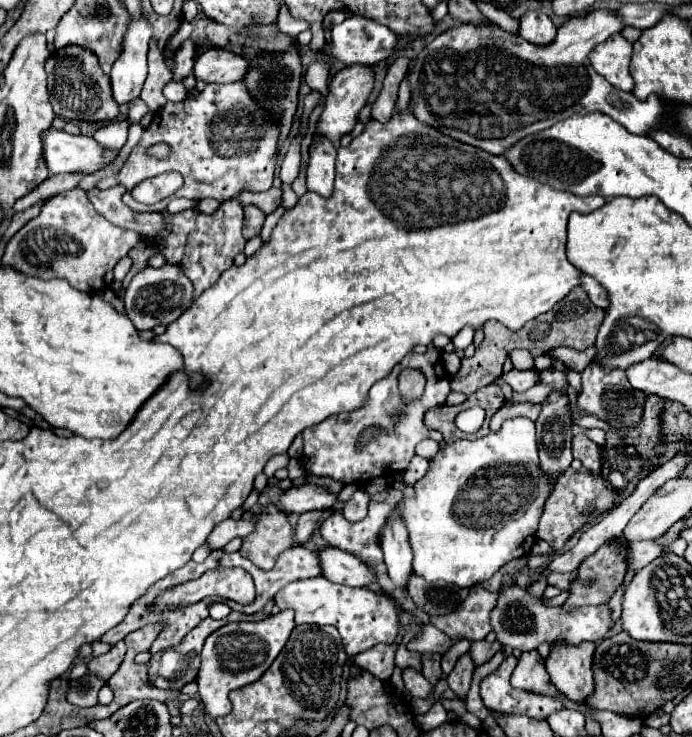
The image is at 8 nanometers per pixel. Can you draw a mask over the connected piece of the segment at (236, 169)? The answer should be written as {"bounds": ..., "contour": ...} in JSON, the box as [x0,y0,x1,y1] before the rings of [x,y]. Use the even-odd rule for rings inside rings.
{"bounds":[117,83,281,211],"contour":[[[209,83],[199,93],[199,97],[187,97],[179,103],[169,101],[153,115],[151,125],[143,131],[141,143],[133,147],[129,163],[117,175],[119,183],[127,189],[123,203],[135,211],[163,211],[169,199],[163,199],[155,205],[143,205],[133,199],[131,189],[149,177],[171,171],[183,175],[179,197],[193,201],[211,197],[223,203],[225,199],[231,199],[235,193],[239,193],[245,183],[249,183],[249,191],[267,191],[273,183],[279,133],[281,123],[273,121],[271,115],[255,103],[245,83]],[[157,143],[167,143],[171,147],[171,155],[165,159],[147,155],[147,147]]]}

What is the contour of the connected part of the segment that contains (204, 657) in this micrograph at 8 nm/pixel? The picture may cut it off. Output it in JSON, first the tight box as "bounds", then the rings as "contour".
{"bounds":[197,609,295,719],"contour":[[[287,609],[257,623],[227,623],[221,629],[213,631],[205,641],[201,653],[201,667],[197,675],[203,713],[213,719],[229,715],[231,713],[229,693],[233,689],[241,689],[257,681],[281,653],[293,629],[295,629],[293,611]]]}

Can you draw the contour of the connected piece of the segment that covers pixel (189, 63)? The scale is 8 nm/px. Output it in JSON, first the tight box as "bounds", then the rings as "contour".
{"bounds":[173,39,195,81],"contour":[[[185,39],[175,53],[175,59],[173,59],[173,65],[175,65],[173,79],[175,81],[181,81],[183,77],[187,77],[193,71],[193,55],[195,55],[195,41]]]}

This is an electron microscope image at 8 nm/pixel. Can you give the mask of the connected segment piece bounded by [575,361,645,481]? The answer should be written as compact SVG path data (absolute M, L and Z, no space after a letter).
M591 361L591 363L585 367L585 371L581 373L581 379L583 379L583 391L579 393L577 403L575 403L577 411L591 413L591 415L607 421L607 423L613 427L613 431L607 433L607 447L605 447L607 453L609 453L609 459L615 461L615 463L621 467L621 471L623 471L623 475L625 475L627 481L635 481L635 479L641 475L641 471L643 471L643 469L641 469L641 459L639 459L639 457L625 457L625 459L631 463L631 469L625 469L625 467L621 465L621 459L615 457L615 453L613 453L611 447L613 447L613 445L623 447L623 445L621 445L621 439L619 439L619 431L623 431L623 429L627 429L627 427L635 427L635 425L641 421L641 417L643 417L643 405L645 405L645 393L641 393L641 391L637 391L637 389L631 387L631 383L627 381L625 371L621 371L621 369L605 371L605 367L601 367L601 363L597 363L597 361L595 361L595 363Z

